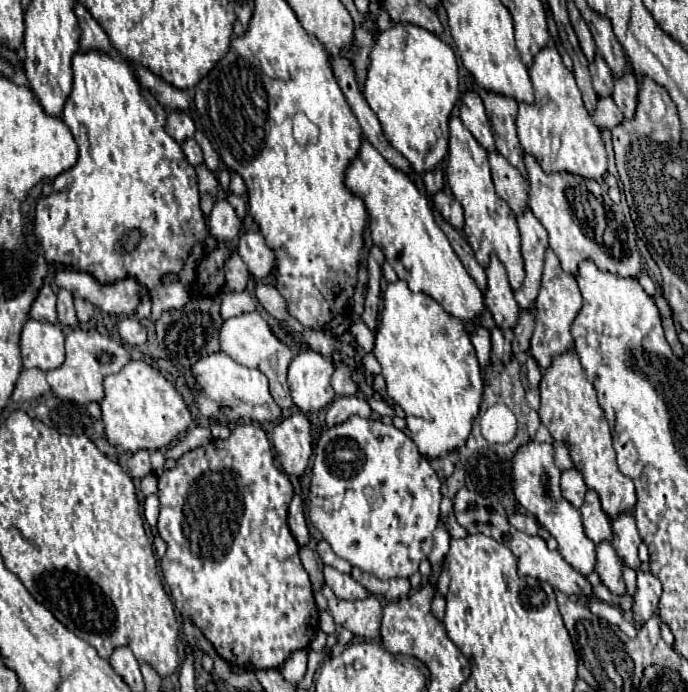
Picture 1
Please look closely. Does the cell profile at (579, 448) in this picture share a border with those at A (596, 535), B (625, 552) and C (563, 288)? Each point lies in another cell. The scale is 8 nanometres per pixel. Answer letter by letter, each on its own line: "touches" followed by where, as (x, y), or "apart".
A: touches (600, 503)
B: touches (621, 514)
C: touches (557, 356)

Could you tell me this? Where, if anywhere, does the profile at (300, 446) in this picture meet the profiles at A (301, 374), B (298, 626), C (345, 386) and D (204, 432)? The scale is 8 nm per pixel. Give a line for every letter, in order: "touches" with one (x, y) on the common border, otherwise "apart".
A: touches (301, 412)
B: touches (276, 459)
C: apart
D: apart

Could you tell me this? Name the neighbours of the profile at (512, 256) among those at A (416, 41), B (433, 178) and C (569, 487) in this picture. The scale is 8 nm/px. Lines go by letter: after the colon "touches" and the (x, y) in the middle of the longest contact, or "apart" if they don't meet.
A: touches (448, 138)
B: touches (443, 173)
C: apart

